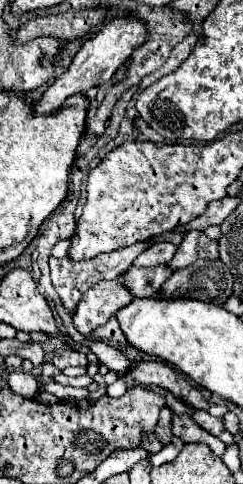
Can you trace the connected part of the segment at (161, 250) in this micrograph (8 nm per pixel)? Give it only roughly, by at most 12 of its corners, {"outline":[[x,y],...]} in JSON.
{"outline":[[155,243],[145,249],[135,267],[169,263],[177,253],[173,243]]}

